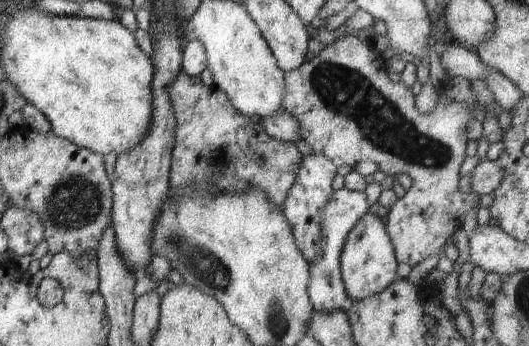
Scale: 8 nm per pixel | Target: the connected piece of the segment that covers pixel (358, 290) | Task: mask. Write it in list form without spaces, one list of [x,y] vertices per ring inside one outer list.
[[[368,211],[351,228],[341,248],[340,270],[346,292],[349,297],[358,301],[383,291],[399,278],[397,265],[394,247],[384,223],[375,214]]]

